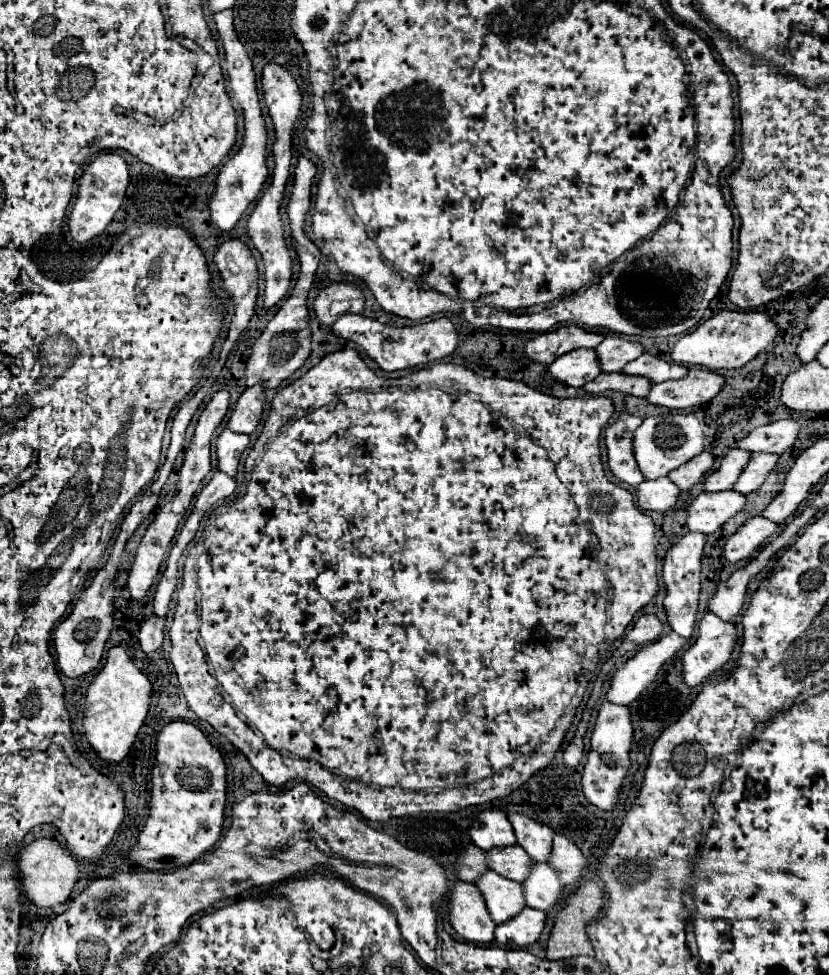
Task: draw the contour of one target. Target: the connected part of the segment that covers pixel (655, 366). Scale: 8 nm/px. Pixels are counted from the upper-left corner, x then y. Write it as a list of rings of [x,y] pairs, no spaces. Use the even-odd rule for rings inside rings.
[[[641,354],[637,360],[625,364],[621,372],[627,374],[627,376],[643,376],[643,378],[651,380],[653,384],[657,384],[657,382],[677,380],[677,378],[685,376],[687,374],[687,366],[675,364],[675,362],[667,362],[667,360],[659,358],[659,356]]]

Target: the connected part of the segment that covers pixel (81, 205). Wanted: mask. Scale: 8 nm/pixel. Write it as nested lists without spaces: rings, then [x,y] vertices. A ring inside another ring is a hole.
[[[103,152],[99,154],[81,174],[79,186],[77,186],[77,198],[69,214],[69,232],[77,242],[89,242],[91,238],[99,236],[107,224],[113,220],[115,212],[121,206],[121,200],[125,196],[125,188],[129,184],[127,164],[125,160],[115,152]]]

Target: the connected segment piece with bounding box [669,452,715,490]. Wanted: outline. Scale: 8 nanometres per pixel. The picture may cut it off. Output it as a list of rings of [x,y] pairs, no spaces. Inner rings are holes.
[[[701,452],[695,460],[689,460],[687,464],[675,468],[675,472],[669,472],[669,478],[679,486],[679,490],[691,490],[713,468],[713,462],[715,460],[709,452]]]

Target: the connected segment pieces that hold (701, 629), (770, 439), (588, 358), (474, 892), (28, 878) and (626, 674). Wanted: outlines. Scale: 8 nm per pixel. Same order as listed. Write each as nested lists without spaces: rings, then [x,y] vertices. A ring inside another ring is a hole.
[[[707,612],[697,626],[693,646],[687,648],[681,658],[683,682],[687,686],[697,686],[719,670],[731,658],[735,640],[735,626]]]
[[[779,420],[759,428],[753,428],[743,440],[739,440],[737,448],[745,452],[769,452],[783,454],[789,450],[797,438],[799,424],[795,420]]]
[[[585,348],[569,352],[567,356],[559,356],[559,360],[549,364],[547,370],[557,382],[575,388],[581,388],[583,384],[595,380],[601,374],[595,350],[585,350]]]
[[[457,882],[449,892],[449,922],[467,942],[493,942],[495,922],[491,920],[485,900],[475,884]]]
[[[41,838],[23,846],[17,868],[19,868],[21,888],[25,896],[39,908],[67,902],[75,882],[79,880],[79,868],[77,868],[75,856],[65,846],[61,846],[57,840],[51,840],[51,838]]]
[[[671,632],[641,648],[633,658],[615,670],[611,688],[607,690],[607,700],[623,706],[631,704],[655,680],[659,668],[685,644],[687,640],[683,636]]]

